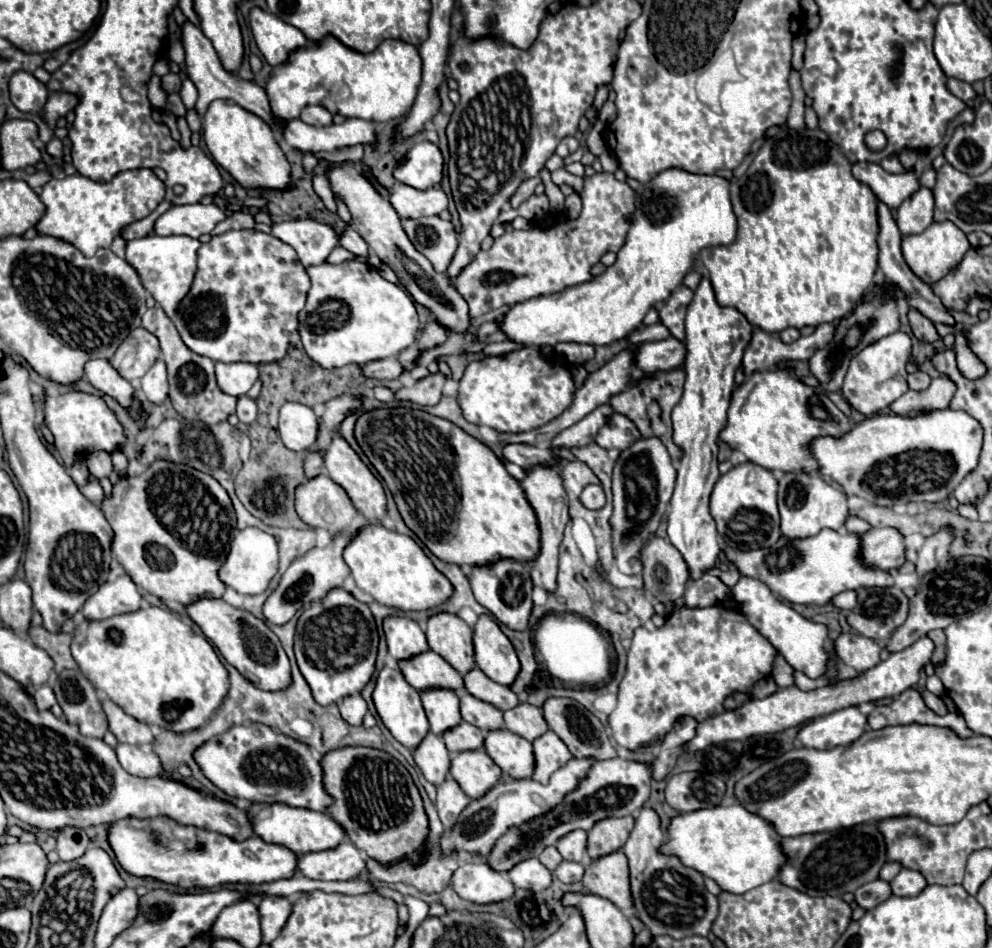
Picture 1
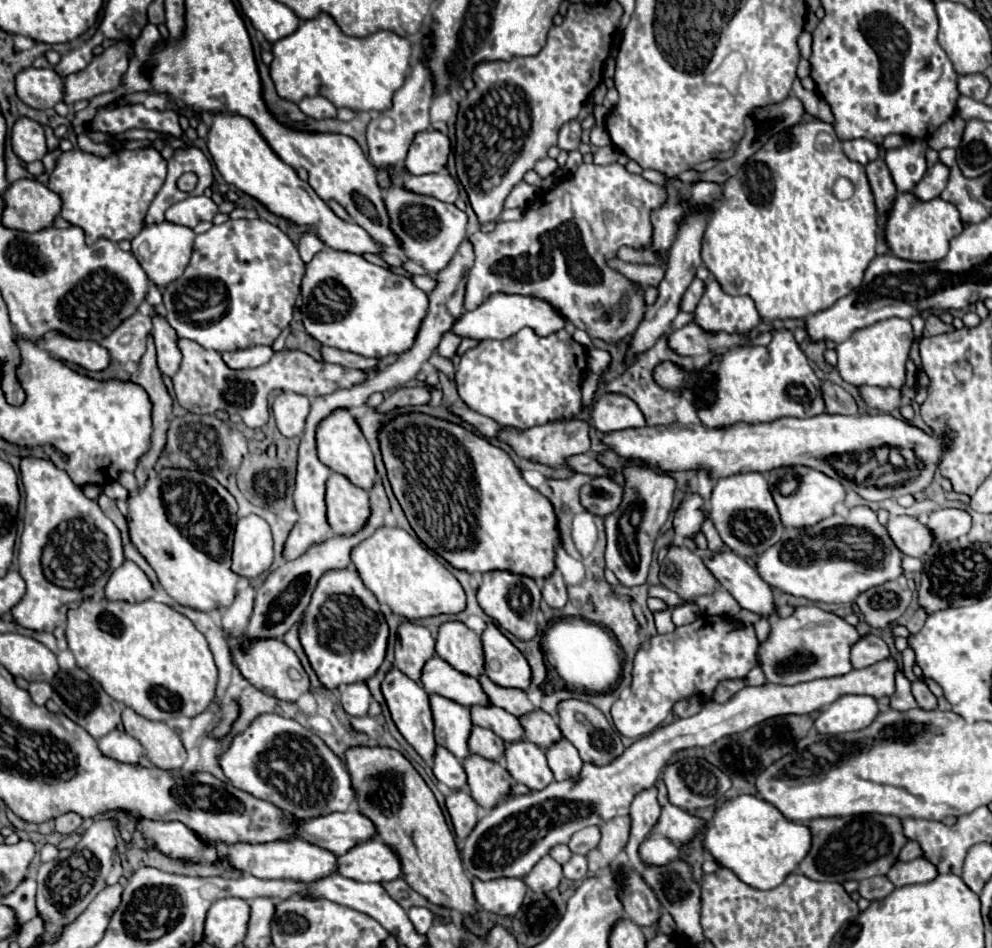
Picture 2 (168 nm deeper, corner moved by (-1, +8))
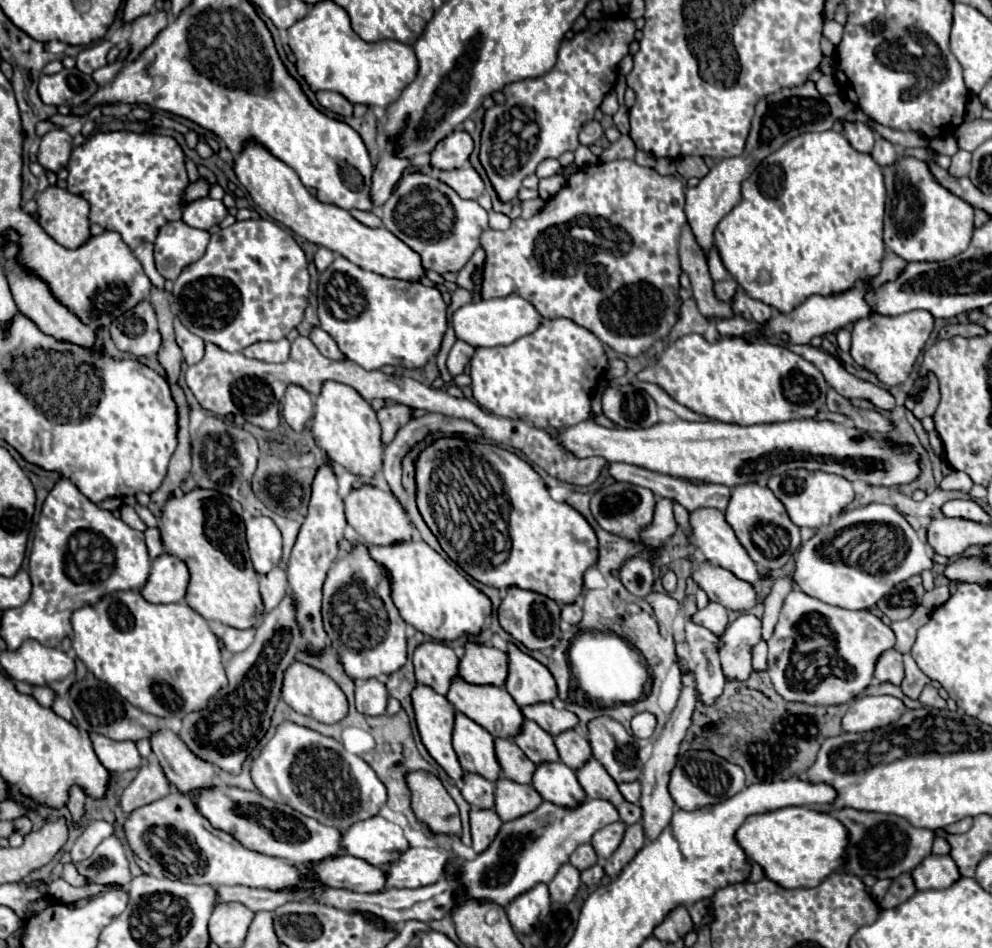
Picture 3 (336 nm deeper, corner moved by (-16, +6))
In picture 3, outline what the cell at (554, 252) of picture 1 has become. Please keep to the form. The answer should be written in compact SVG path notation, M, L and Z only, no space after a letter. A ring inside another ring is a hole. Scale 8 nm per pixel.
M614 160L614 162L598 162L588 168L580 168L576 174L572 174L566 182L566 186L556 194L536 216L530 220L516 218L512 220L512 226L504 232L496 230L486 230L480 236L480 244L486 252L484 260L484 274L482 274L482 300L490 300L496 296L508 296L508 294L518 294L526 300L530 300L538 312L544 318L572 318L572 322L584 326L592 334L596 334L604 344L608 344L612 350L628 356L638 356L646 352L654 342L662 340L668 336L670 328L676 322L680 300L678 300L678 278L680 278L680 264L678 264L678 240L680 240L680 230L686 222L684 214L684 184L676 176L660 176L654 168L644 168L638 166L634 160Z

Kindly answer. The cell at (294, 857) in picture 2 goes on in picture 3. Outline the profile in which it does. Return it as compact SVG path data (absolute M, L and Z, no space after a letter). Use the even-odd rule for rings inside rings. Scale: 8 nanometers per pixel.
M346 852L338 854L336 858L324 858L324 862L306 862L302 866L312 866L312 870L316 870L316 878L320 878L320 882L324 882L330 888L346 888L352 892L378 892L384 888L384 882L386 882L382 868L376 868Z

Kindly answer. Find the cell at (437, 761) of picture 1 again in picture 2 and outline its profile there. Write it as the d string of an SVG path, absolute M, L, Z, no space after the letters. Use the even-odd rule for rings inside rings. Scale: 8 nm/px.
M437 748L433 762L433 774L449 790L455 792L467 786L467 774L463 770L463 764L451 752L445 752L445 748Z

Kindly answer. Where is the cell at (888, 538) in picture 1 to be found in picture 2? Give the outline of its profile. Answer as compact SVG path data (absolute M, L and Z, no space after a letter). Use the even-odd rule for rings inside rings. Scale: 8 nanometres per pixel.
M891 516L887 530L905 556L925 556L935 542L931 528L927 528L913 516Z

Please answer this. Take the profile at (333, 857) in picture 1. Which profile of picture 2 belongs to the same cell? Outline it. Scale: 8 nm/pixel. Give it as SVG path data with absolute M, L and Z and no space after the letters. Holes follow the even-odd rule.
M379 836L339 856L337 866L339 874L357 882L389 882L403 876L399 856Z

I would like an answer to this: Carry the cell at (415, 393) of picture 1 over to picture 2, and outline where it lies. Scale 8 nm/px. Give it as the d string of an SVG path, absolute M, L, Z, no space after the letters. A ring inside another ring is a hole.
M405 386L405 388L397 388L389 394L385 394L385 400L381 402L381 406L377 406L377 412L387 414L395 408L403 408L403 406L417 406L417 404L427 404L431 400L431 394L427 388L415 388L415 386Z

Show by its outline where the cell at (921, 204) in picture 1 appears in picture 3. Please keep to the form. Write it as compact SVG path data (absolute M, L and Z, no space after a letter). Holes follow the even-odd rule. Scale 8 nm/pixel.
M958 150L958 152L952 156L952 164L950 164L950 168L948 168L950 176L956 176L956 178L968 176L968 170L970 170L970 158L972 158L970 152Z

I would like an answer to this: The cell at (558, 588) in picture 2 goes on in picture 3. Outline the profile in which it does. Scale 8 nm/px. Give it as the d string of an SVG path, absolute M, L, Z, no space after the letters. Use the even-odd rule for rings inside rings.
M572 602L572 604L562 604L562 620L566 620L568 624L578 624L580 618L582 618L582 608Z

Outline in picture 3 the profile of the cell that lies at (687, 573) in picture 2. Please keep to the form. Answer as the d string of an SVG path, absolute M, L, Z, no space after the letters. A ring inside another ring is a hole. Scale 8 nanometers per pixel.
M706 560L698 562L690 576L708 594L710 602L722 604L724 608L748 610L756 604L756 590L748 582Z

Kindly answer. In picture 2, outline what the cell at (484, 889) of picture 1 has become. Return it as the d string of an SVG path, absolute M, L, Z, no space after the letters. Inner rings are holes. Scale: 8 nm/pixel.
M505 878L505 880L473 880L473 892L477 902L491 914L499 916L515 916L517 910L523 906L523 898L527 886L519 878Z

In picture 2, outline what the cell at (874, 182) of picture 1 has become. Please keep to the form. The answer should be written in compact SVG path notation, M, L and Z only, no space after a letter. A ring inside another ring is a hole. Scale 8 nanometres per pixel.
M855 138L855 140L845 140L843 142L843 152L847 154L849 160L855 160L859 164L867 164L869 160L875 160L879 156L879 150L873 142L865 138Z

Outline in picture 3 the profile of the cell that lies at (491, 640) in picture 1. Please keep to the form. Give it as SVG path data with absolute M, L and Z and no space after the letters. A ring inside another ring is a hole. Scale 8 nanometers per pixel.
M512 642L508 644L508 678L504 686L518 706L552 702L558 694L550 670Z

